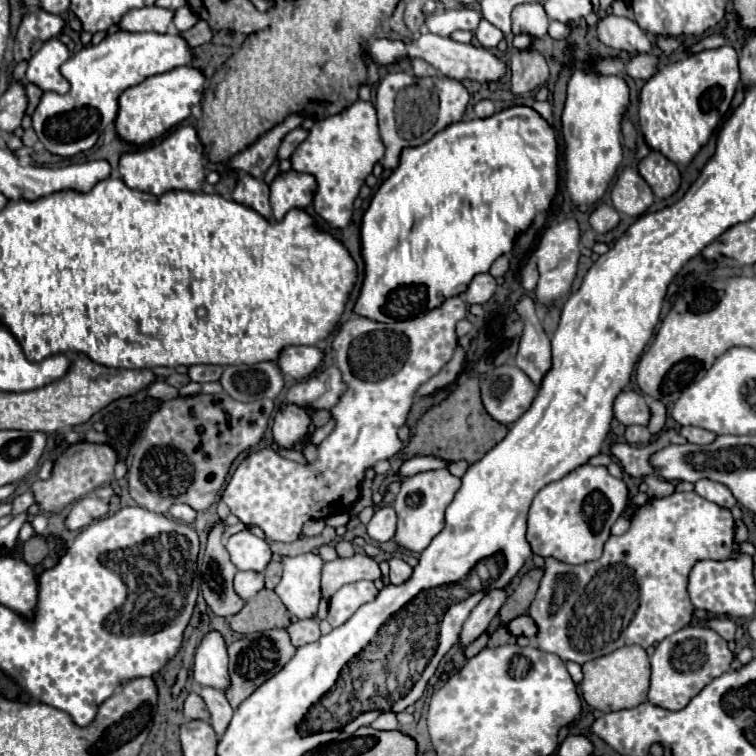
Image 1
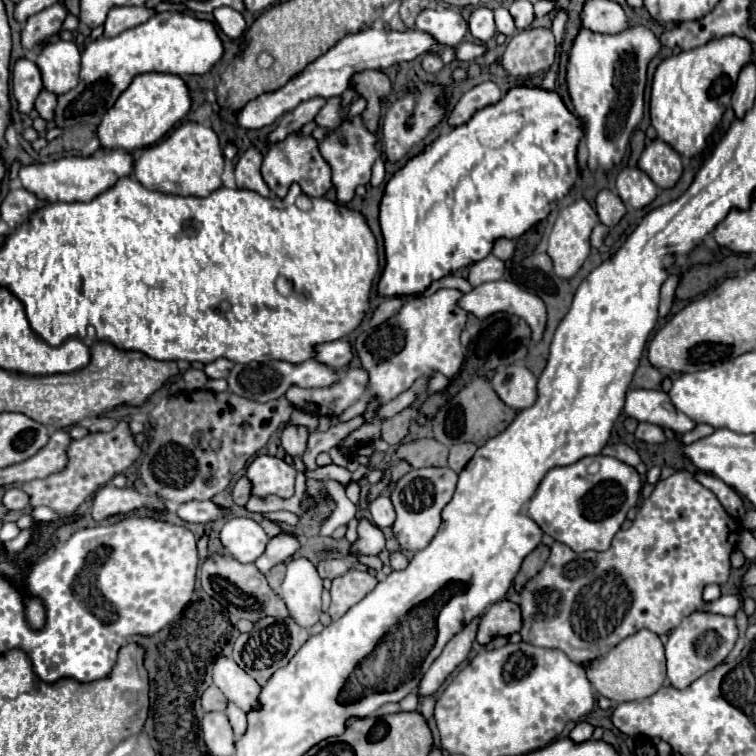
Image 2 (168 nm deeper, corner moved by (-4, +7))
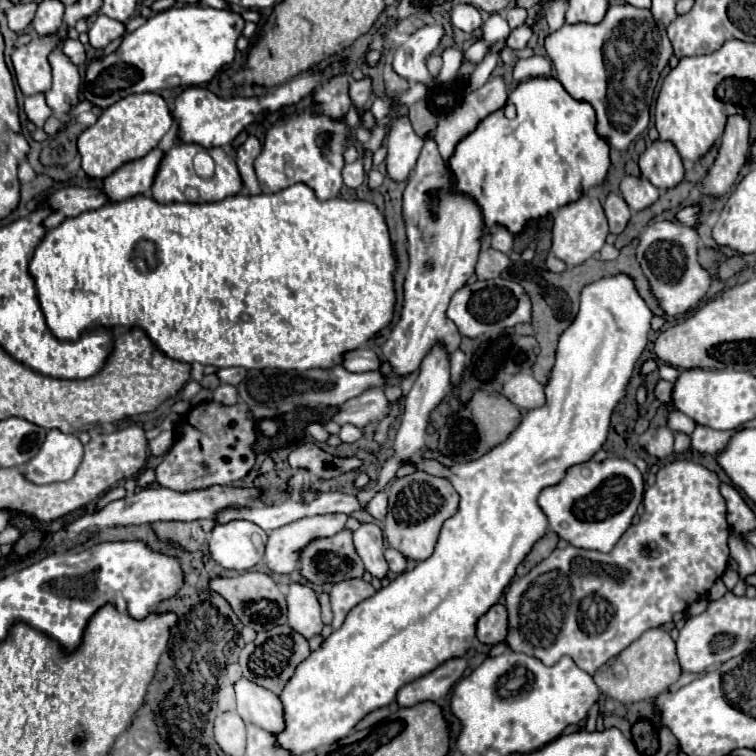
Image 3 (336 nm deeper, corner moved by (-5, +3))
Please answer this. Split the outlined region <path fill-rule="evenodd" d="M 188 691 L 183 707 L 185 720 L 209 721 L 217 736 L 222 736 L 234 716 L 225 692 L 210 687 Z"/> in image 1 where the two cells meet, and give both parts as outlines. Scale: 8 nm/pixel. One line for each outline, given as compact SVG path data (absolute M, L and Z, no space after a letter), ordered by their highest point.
M204 687L199 689L199 694L204 699L204 703L206 703L206 707L210 712L210 724L212 724L217 736L222 736L234 716L235 708L230 706L225 692Z
M194 688L195 691L188 691L186 693L186 698L183 707L183 715L185 720L201 720L209 721L210 712L204 703L204 699L199 694L199 689Z

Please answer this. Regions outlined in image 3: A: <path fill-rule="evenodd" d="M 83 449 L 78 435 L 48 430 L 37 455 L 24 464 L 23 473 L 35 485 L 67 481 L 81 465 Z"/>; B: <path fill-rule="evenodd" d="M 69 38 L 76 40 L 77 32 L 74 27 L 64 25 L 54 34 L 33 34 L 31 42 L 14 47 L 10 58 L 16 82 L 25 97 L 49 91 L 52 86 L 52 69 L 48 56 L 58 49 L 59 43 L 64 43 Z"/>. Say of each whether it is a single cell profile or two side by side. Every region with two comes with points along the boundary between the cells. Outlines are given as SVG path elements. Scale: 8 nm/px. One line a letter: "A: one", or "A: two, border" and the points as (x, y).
A: one
B: one

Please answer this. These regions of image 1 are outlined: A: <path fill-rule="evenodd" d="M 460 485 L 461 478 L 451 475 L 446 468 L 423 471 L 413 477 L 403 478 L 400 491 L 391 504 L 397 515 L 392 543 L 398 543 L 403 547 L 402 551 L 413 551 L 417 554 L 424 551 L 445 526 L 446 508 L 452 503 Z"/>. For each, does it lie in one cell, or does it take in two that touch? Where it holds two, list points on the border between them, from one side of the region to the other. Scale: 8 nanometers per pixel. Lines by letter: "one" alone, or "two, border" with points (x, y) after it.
A: one

